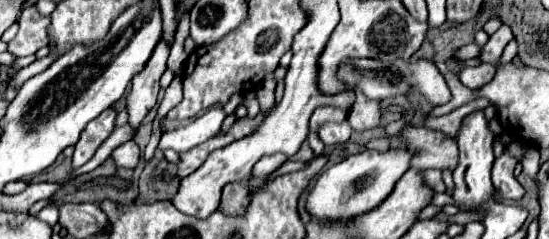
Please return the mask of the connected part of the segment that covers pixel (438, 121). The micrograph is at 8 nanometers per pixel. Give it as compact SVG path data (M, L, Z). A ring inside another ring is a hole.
M486 100L468 102L468 104L464 104L464 106L460 106L460 108L452 110L452 112L448 112L448 114L444 114L444 116L428 116L426 122L424 122L424 126L434 128L434 130L442 130L444 134L448 134L448 136L454 138L458 134L456 132L456 124L462 120L462 116L466 116L470 110L486 108L486 106L490 106L490 102L486 102Z

